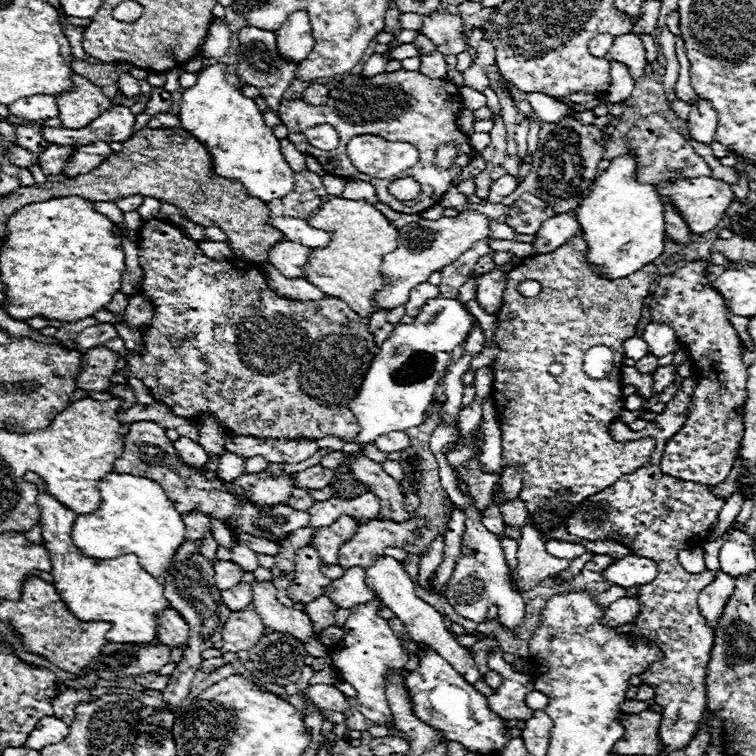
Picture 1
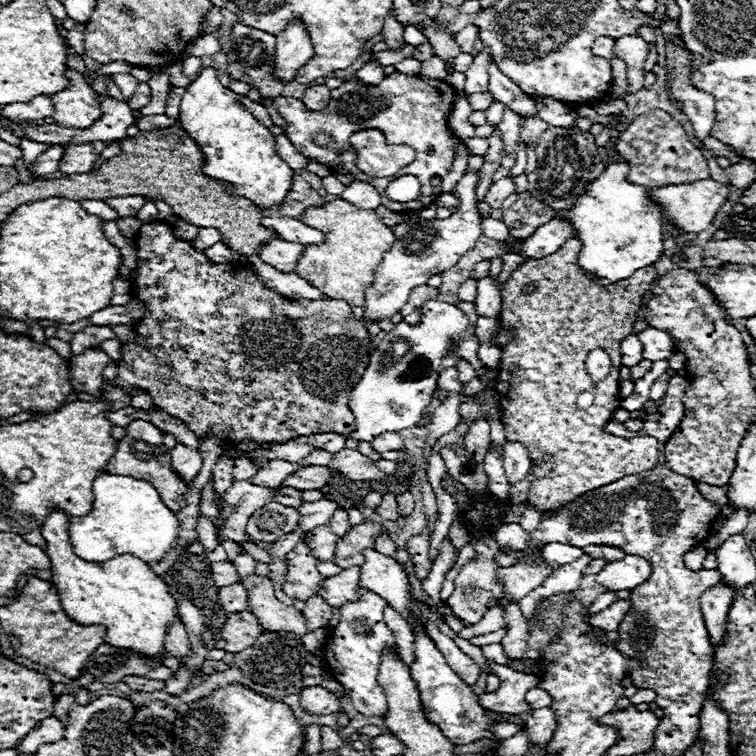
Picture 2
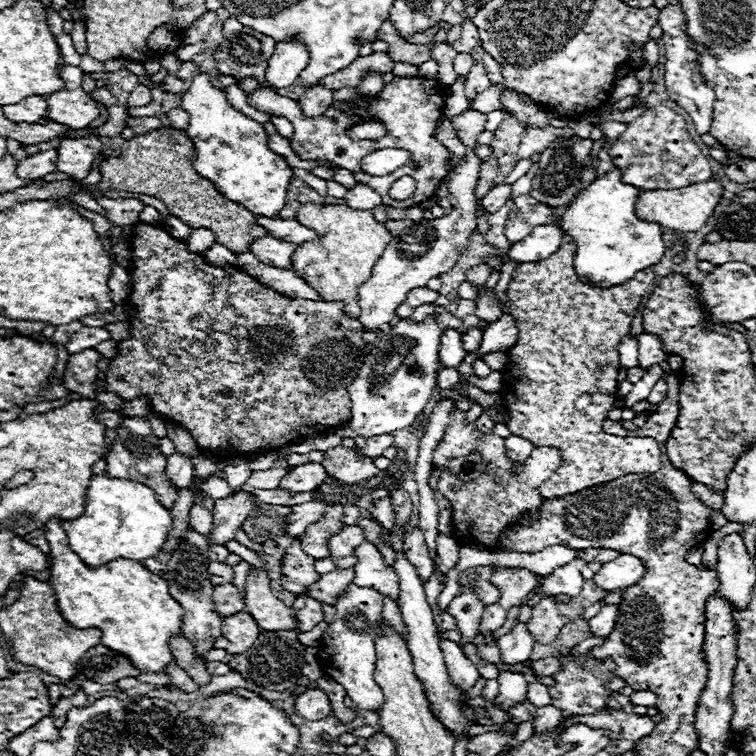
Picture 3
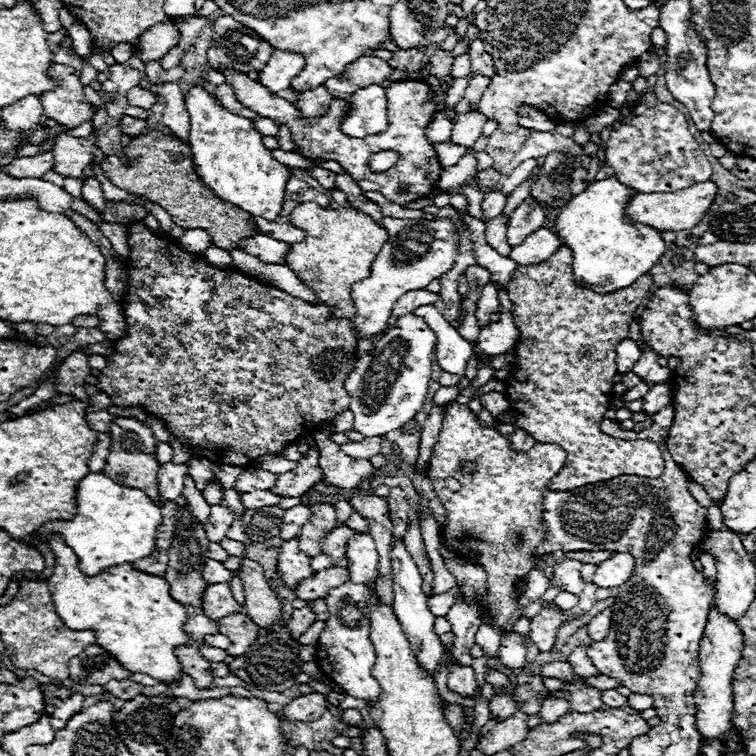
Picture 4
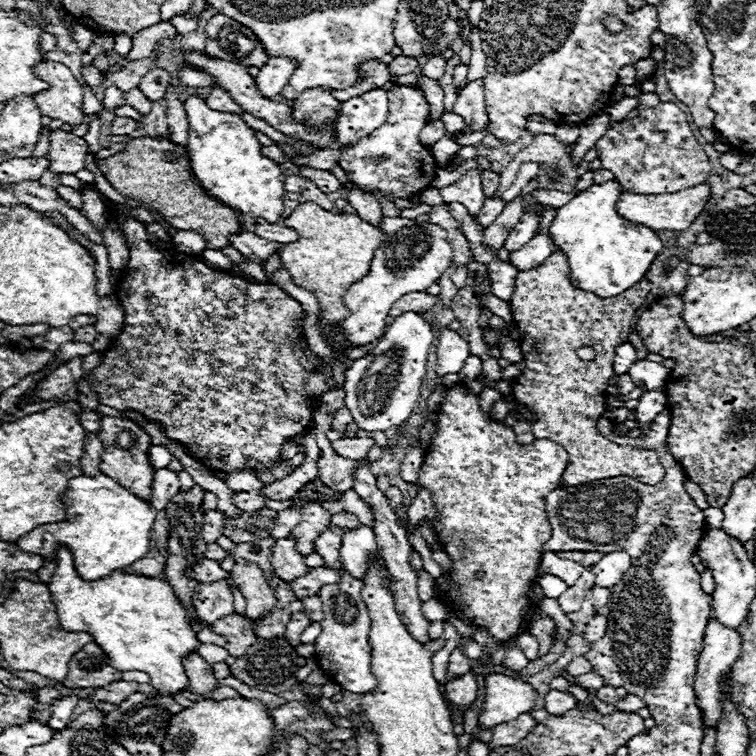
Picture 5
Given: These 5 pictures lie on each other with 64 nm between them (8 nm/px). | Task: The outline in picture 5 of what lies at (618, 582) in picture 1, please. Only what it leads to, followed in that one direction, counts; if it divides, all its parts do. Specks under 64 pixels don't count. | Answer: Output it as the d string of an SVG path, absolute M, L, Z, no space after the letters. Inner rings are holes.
M608 552L604 558L590 566L596 576L596 586L610 588L622 580L626 570L630 568L630 556L626 552Z

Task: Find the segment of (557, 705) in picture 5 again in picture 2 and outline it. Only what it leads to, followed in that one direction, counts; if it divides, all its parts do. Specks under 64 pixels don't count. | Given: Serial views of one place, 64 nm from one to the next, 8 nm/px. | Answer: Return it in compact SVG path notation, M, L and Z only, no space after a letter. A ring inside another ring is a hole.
M538 708L532 710L532 716L524 724L530 744L542 744L546 746L552 740L552 734L556 730L556 714L552 708Z

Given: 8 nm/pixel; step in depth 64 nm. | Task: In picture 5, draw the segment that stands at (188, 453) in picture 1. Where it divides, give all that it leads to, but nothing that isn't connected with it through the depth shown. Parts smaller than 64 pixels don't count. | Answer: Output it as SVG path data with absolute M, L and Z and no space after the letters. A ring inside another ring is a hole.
M162 468L158 472L154 472L154 482L152 482L152 498L148 500L148 504L152 504L152 508L162 510L174 494L180 492L180 484L178 484L178 474L170 472L168 468Z

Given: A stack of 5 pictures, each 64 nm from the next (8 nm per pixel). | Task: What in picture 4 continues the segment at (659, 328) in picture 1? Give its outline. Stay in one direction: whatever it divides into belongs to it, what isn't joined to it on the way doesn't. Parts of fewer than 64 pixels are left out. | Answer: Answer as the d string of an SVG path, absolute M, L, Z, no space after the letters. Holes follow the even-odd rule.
M644 346L644 352L642 352L640 360L634 364L632 372L636 372L636 376L640 376L644 382L648 382L652 386L664 384L670 378L670 368L660 366L656 360L658 360L658 354L652 352L648 346Z

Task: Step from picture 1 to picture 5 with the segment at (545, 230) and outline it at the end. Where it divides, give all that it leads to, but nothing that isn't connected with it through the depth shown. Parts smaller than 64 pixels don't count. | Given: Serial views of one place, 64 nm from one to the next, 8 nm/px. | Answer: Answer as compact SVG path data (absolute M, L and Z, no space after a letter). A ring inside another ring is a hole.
M538 232L528 244L524 244L524 248L510 252L510 264L522 272L522 270L530 270L540 266L552 252L556 250L552 238L544 232Z

